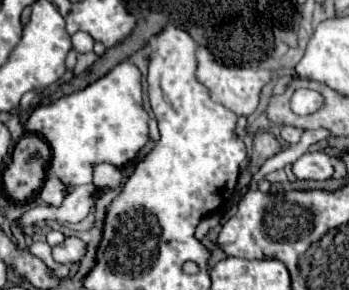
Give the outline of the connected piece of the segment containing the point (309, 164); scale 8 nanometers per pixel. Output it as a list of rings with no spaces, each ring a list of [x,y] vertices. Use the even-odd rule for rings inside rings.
[[[305,153],[293,163],[293,173],[297,179],[325,181],[333,177],[333,159],[325,153]]]

